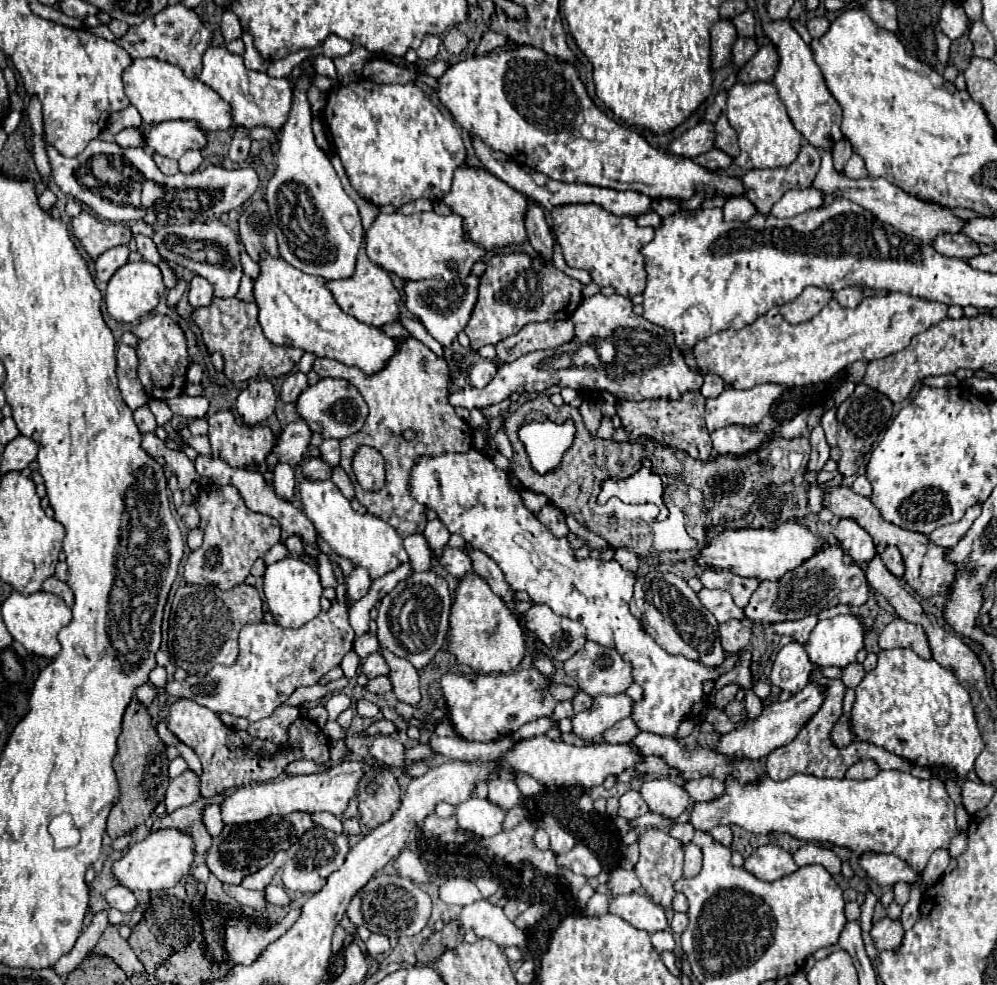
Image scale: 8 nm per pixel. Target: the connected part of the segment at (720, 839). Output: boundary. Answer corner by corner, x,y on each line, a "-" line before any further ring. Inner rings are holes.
723,825
713,827
713,829
709,831
709,835
711,835
717,843
723,843
725,847
731,845
731,831
729,831
729,829
723,829

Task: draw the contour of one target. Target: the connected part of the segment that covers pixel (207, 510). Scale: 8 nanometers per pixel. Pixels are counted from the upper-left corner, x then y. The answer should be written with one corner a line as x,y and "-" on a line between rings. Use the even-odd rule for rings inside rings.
213,485
203,489
195,507
201,515
203,545
195,549
185,563
183,579
193,585
217,585
221,591
229,591
245,581
255,559
265,557
265,553
281,539
281,525
273,517
253,513
245,507
237,487
233,485

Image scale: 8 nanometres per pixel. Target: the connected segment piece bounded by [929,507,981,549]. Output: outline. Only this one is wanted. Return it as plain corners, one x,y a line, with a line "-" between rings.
971,507
967,509
965,517
957,523
949,523
949,525
943,525
943,527
937,527
929,539
935,543
935,545
941,545
941,547
955,547
955,543
959,543
959,539
963,539
963,535
971,529
971,523
979,517
979,511
981,507

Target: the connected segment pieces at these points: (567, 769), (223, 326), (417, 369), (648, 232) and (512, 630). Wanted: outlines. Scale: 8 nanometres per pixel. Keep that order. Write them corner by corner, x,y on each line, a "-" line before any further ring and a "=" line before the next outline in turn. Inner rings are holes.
533,737
523,739
517,745
513,745
511,751
503,755
503,759
509,765
509,771
517,769
533,779
537,779
543,785
585,785
585,789
597,787
605,781
609,775
619,775
627,767
635,767
637,771
649,773
653,777
673,777
677,771
669,769
667,763
659,757
639,757
631,745
591,745
591,747
573,747
567,743
555,743
549,737
=
213,299
213,303
209,307
197,307
193,313
195,323
201,327
203,331
203,341
207,345
209,351
219,351
223,355
225,361
225,375
231,381
247,381
251,377
257,375
267,375
267,377
279,377
279,375
287,375
301,359
303,351
297,347
277,347
273,345
261,331
259,321
257,321
257,311
255,311
255,303
243,303
239,299
=
409,339
409,341
399,341
401,349
395,357
389,359
387,367
383,371
379,371
373,377
367,377
363,371
355,369
355,367
345,367
339,361
333,359
317,359
313,369
317,371
319,377
333,377
333,379
347,379
353,387
357,387
357,391
363,395
365,403
369,405
369,415
367,421
363,425
363,429
355,435
349,435
347,439
341,441
341,467
345,469
345,473
349,475
349,479
355,483
355,497
361,501
361,505
375,517
383,519
385,523
389,523
401,537
409,537
413,533
423,533
425,525
427,525
427,507
423,507
419,501
411,499
411,467
415,465
415,459
419,459
419,455
443,455
443,453
467,453
471,449
471,433
473,429
457,417
455,409
447,403
449,397
449,365
445,361
445,357
437,357
429,347
425,347
421,341
417,339
-
411,429
415,431
415,439
405,439
403,433
-
359,447
375,447
383,457
385,457
385,471
387,471
387,481
385,487
381,491
363,491
361,485
355,479
353,473
353,455
359,451
=
593,203
555,207
551,217
557,241
561,251
565,251
565,263
569,267
589,271
593,283
599,287
613,287
617,295
627,299
645,291
641,247
653,239
653,227
639,227
633,217
617,217
=
469,573
459,581
449,623
449,651
459,663
465,663
475,671
509,673
517,669
525,657
525,639
517,619
491,591
487,581
475,573

